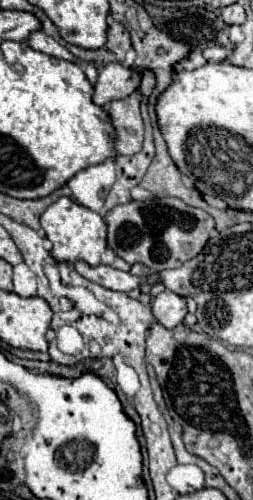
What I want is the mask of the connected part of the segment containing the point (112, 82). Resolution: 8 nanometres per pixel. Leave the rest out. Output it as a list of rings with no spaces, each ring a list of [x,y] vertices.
[[[108,63],[94,83],[94,103],[108,105],[108,101],[124,99],[138,89],[142,73],[134,67],[124,67],[122,63]]]

